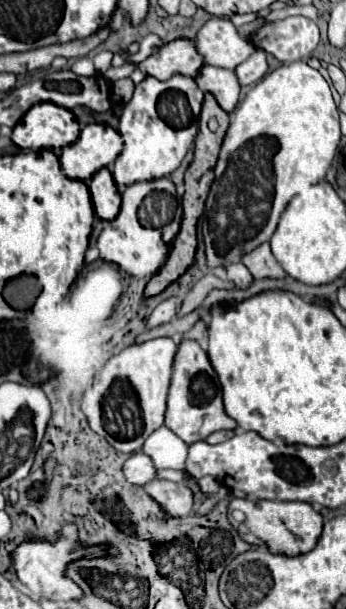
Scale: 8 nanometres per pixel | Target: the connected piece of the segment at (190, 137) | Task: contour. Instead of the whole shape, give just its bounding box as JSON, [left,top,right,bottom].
[113,75,203,187]

